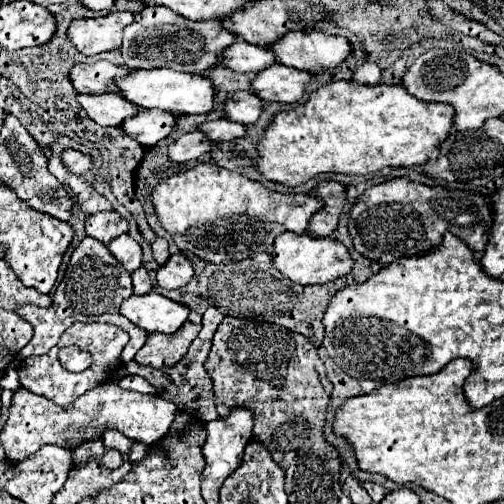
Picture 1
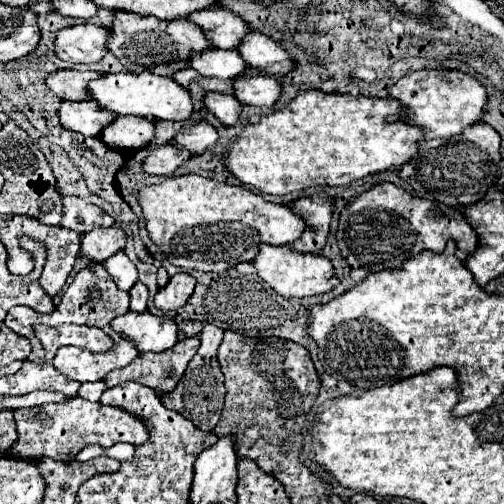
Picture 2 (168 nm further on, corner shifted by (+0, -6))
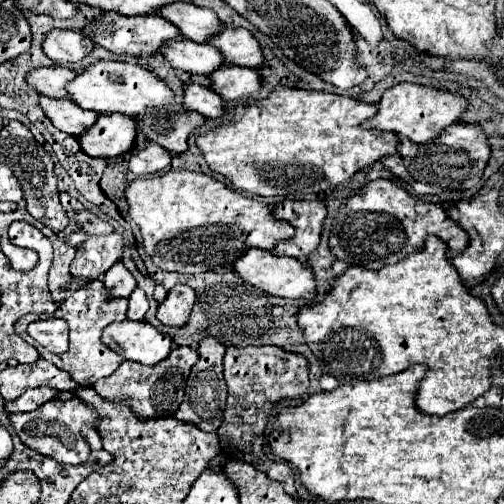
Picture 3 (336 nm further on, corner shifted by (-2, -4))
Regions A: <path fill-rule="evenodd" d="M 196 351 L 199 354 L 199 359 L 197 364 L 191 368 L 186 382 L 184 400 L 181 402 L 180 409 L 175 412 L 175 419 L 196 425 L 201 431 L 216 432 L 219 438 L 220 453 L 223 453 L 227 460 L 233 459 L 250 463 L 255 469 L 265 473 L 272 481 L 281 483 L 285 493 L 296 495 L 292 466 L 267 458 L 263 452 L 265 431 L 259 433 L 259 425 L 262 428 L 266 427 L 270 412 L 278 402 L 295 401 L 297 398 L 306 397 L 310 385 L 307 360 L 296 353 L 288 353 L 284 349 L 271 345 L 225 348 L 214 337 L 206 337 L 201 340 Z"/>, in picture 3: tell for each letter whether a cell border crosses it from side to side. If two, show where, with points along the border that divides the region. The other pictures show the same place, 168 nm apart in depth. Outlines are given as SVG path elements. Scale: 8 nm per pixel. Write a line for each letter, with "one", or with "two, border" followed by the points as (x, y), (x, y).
A: two, border (226, 348), (222, 364), (223, 380), (226, 384), (227, 395), (223, 417), (216, 432)

